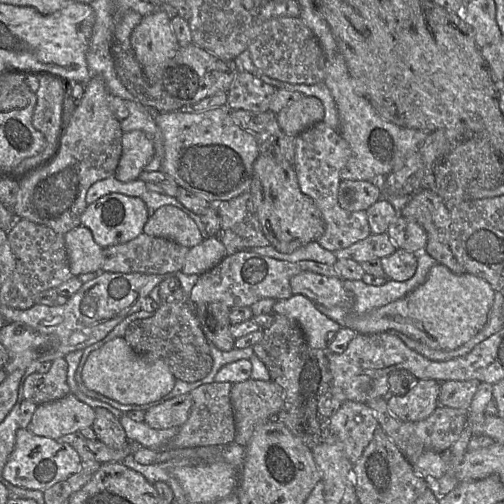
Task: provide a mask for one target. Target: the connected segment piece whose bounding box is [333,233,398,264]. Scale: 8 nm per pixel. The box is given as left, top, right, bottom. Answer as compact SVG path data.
M387 233L370 234L348 248L333 252L338 259L351 259L359 264L373 259L381 259L393 254L398 248Z

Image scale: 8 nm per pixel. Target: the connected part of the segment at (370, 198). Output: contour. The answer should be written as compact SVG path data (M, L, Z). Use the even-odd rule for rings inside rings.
M343 180L339 184L338 203L344 210L366 211L381 198L381 190L373 182Z

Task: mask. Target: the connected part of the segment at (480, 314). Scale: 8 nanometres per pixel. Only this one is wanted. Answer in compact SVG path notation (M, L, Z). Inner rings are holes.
M434 265L425 282L401 299L365 314L350 313L344 327L358 334L397 330L431 349L450 351L459 348L483 329L494 302L495 291L485 280L472 274L454 274L448 267Z

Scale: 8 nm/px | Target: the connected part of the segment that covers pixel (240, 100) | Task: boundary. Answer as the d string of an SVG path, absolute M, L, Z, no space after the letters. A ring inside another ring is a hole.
M238 71L227 94L227 109L263 113L269 110L276 88L246 71Z

